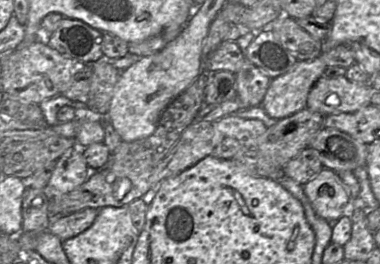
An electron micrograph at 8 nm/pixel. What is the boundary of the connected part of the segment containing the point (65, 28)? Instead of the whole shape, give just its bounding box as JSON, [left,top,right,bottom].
[47,18,104,63]

